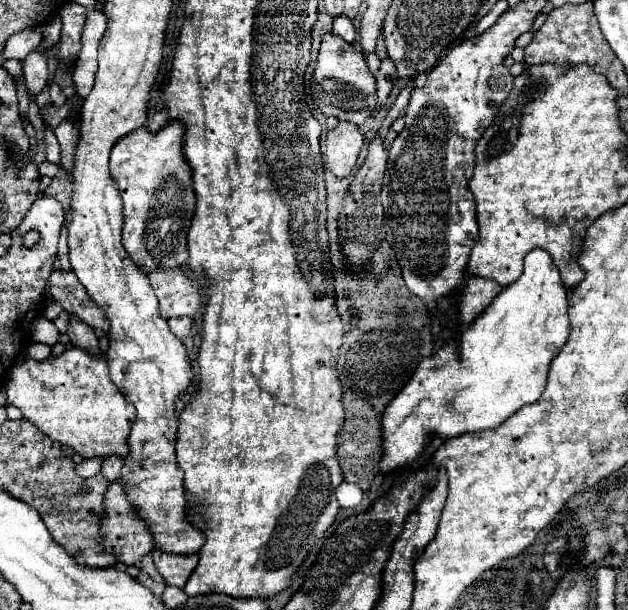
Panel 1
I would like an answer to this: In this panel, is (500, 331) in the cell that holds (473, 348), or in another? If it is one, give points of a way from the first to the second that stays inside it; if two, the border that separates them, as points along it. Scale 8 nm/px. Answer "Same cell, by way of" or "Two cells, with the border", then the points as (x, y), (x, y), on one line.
Same cell, by way of (483, 337)

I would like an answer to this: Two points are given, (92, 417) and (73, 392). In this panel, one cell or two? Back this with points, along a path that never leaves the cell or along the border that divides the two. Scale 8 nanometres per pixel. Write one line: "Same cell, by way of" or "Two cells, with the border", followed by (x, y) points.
Same cell, by way of (80, 409)

